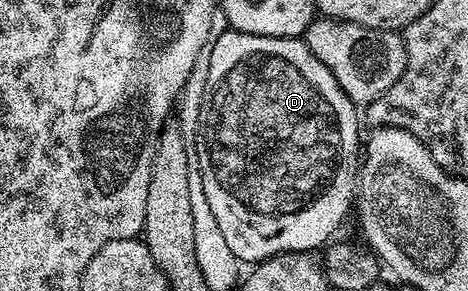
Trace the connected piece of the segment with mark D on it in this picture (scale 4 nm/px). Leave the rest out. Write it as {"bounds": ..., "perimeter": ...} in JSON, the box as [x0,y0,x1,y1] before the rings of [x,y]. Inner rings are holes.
{"bounds":[194,28,362,263],"perimeter":[[[229,28],[227,32],[228,33],[222,34],[220,38],[217,36],[215,40],[211,42],[210,48],[206,53],[206,61],[208,57],[208,74],[204,77],[204,98],[200,101],[200,126],[196,129],[196,145],[194,141],[194,164],[200,169],[200,174],[202,175],[202,187],[206,191],[206,203],[210,203],[210,211],[214,211],[214,220],[218,222],[218,231],[222,231],[222,235],[226,238],[226,243],[229,245],[230,251],[234,251],[234,255],[241,263],[248,263],[248,261],[252,261],[251,263],[259,263],[279,253],[306,253],[309,251],[316,251],[319,245],[321,245],[321,247],[327,246],[329,242],[333,240],[332,232],[343,223],[344,216],[346,216],[347,213],[349,216],[350,210],[354,205],[356,178],[358,176],[358,154],[362,149],[360,121],[356,118],[356,113],[358,113],[357,106],[353,105],[352,100],[346,95],[346,91],[342,91],[342,87],[338,87],[338,79],[335,75],[333,75],[321,61],[314,59],[310,47],[306,47],[306,43],[303,39],[299,37],[255,37],[249,33],[239,33],[237,29],[234,28]]]}

